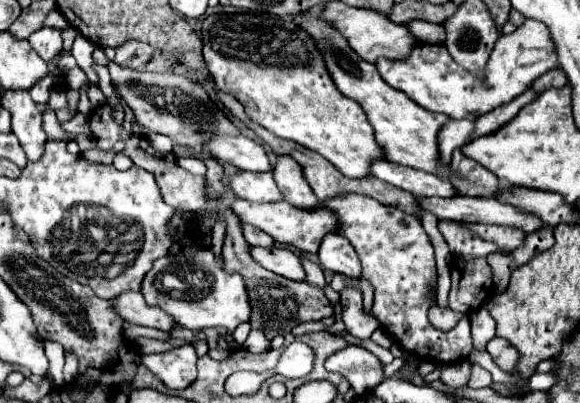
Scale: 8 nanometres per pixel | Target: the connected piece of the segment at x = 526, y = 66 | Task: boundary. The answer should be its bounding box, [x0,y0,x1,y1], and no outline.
[375,19,557,121]

